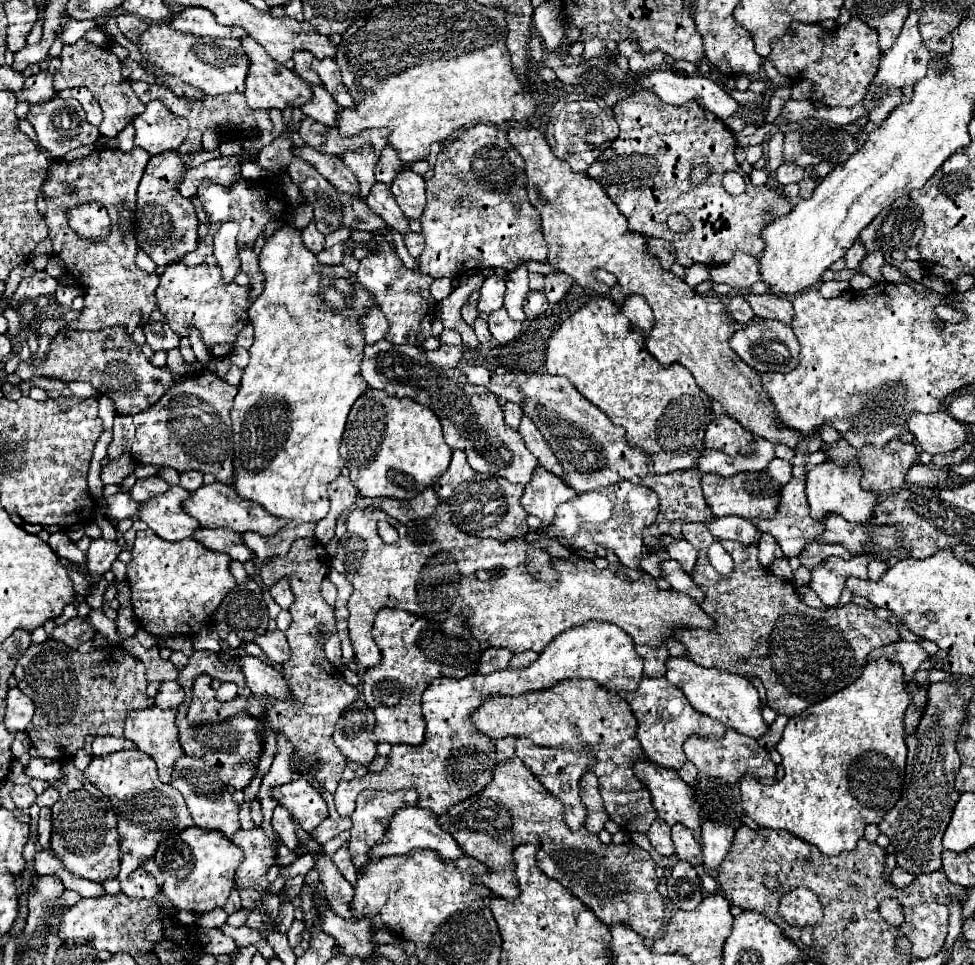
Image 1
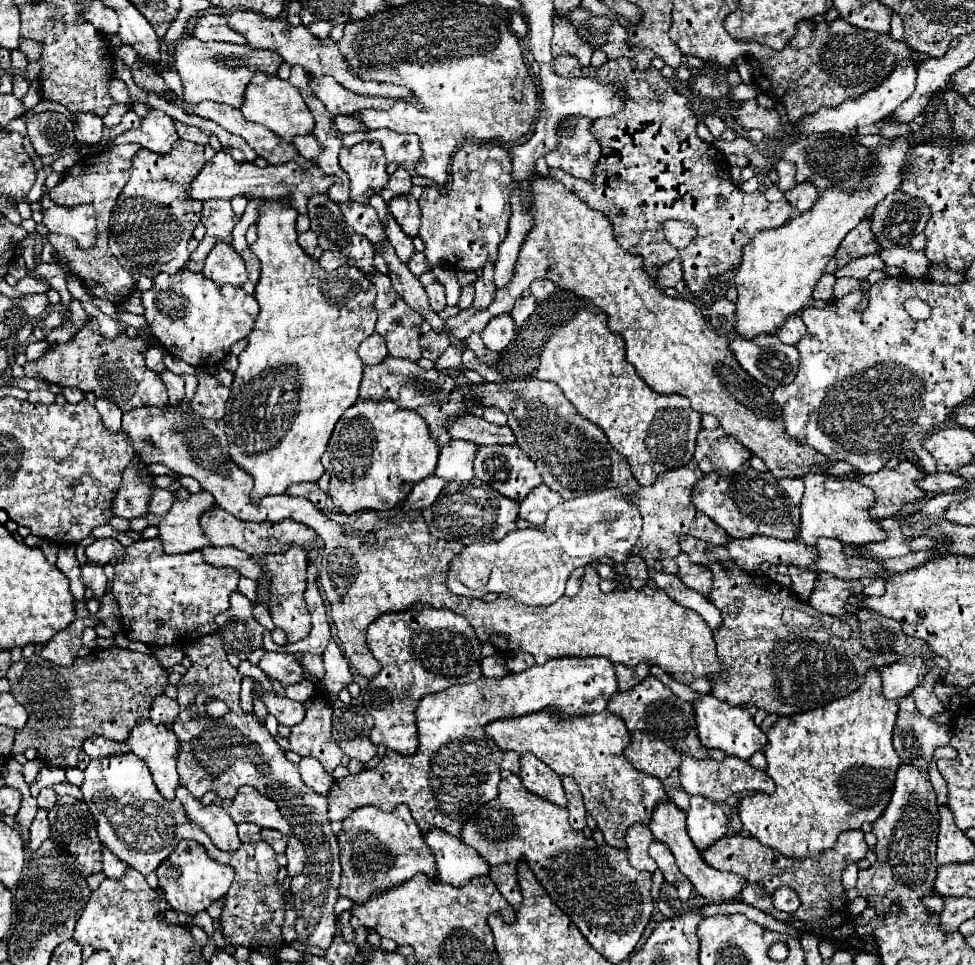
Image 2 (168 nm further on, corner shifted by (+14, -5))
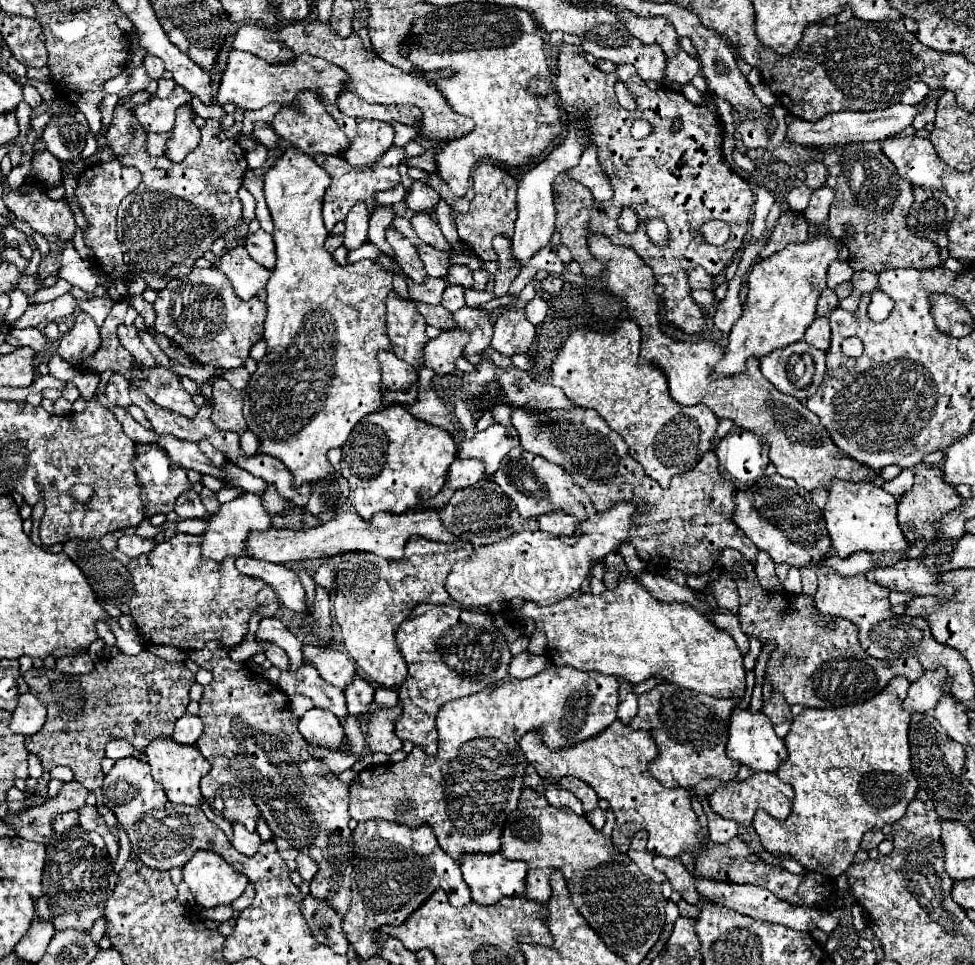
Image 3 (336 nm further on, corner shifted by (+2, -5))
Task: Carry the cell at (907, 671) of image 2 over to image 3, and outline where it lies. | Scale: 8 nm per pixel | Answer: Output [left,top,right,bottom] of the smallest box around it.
[903,669,947,713]

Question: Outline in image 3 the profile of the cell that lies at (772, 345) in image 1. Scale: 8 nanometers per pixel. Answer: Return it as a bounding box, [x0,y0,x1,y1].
[761,341,825,401]

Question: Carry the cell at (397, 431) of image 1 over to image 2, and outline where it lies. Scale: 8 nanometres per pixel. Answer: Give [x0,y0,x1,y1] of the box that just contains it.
[323,399,439,513]

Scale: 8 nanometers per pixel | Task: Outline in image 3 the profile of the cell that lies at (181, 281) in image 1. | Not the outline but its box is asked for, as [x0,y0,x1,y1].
[155,267,267,369]

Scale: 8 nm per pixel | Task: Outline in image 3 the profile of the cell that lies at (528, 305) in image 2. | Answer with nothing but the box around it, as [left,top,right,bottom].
[525,293,547,325]

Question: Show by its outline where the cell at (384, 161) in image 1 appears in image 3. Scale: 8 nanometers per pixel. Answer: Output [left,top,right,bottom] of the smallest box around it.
[405,181,439,211]

